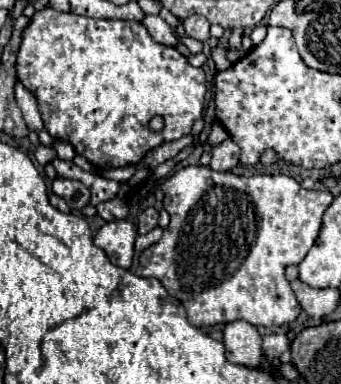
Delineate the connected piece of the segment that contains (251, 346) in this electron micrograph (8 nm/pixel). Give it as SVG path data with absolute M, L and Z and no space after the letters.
M236 320L226 324L224 328L224 346L226 346L226 358L234 364L242 364L248 368L256 368L262 362L262 336L258 330L244 322Z

